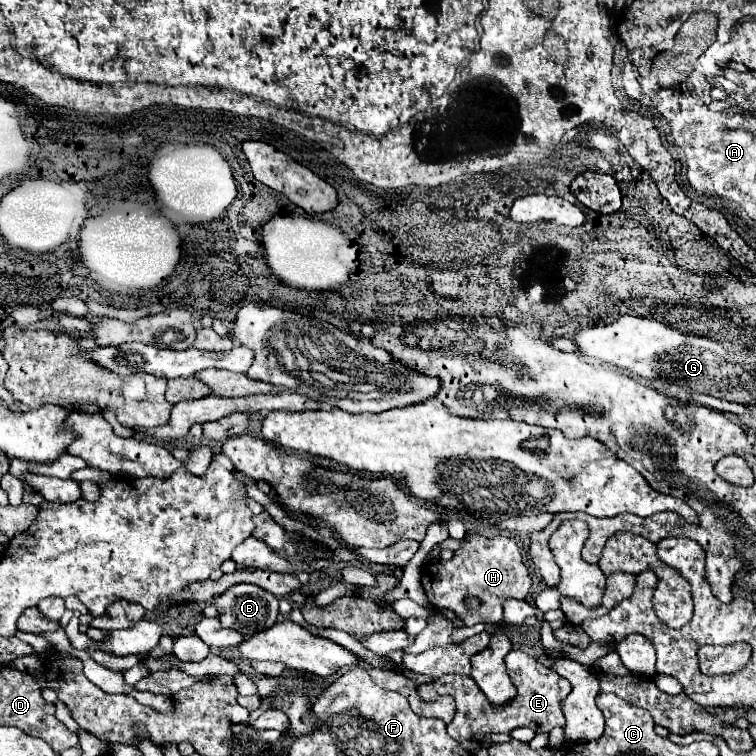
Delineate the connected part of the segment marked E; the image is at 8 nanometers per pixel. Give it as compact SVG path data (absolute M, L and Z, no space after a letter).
M512 650L506 656L506 666L508 666L508 674L512 676L512 682L516 684L516 698L510 700L508 704L500 706L500 708L492 708L488 704L488 700L484 700L484 694L480 692L480 688L476 688L476 682L470 676L456 676L456 674L448 674L438 678L432 684L420 686L420 696L424 700L432 700L436 698L436 694L450 694L456 698L456 708L458 714L455 714L452 722L447 725L446 729L456 730L450 732L450 736L460 742L468 752L476 752L478 748L488 748L488 742L484 738L484 734L490 732L512 732L518 726L528 726L534 732L550 732L554 726L564 726L564 714L562 714L562 700L564 696L570 694L570 682L564 680L562 676L558 676L556 672L544 668L536 658L528 656L522 650Z

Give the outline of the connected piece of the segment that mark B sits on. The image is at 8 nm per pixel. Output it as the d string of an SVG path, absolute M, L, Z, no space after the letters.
M236 584L228 588L224 594L216 598L216 606L220 612L220 622L224 628L234 628L244 634L244 638L262 632L264 628L270 628L276 622L278 616L278 598L270 592L264 592L262 588L256 588L254 584Z

